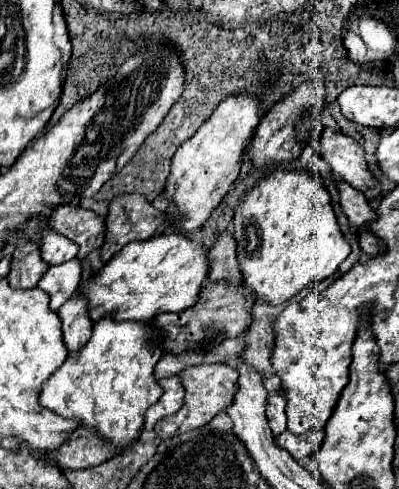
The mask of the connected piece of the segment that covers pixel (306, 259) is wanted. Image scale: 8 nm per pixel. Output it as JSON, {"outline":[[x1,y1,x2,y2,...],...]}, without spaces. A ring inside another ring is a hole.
{"outline":[[274,170,262,178,234,208,234,238,238,242,238,262,244,274,246,286,256,294,264,294,270,304,282,304,306,288,310,282,324,280,336,274,338,266,350,254,350,244,344,240,338,218,332,212,330,194,324,180,316,172,308,170]]}

